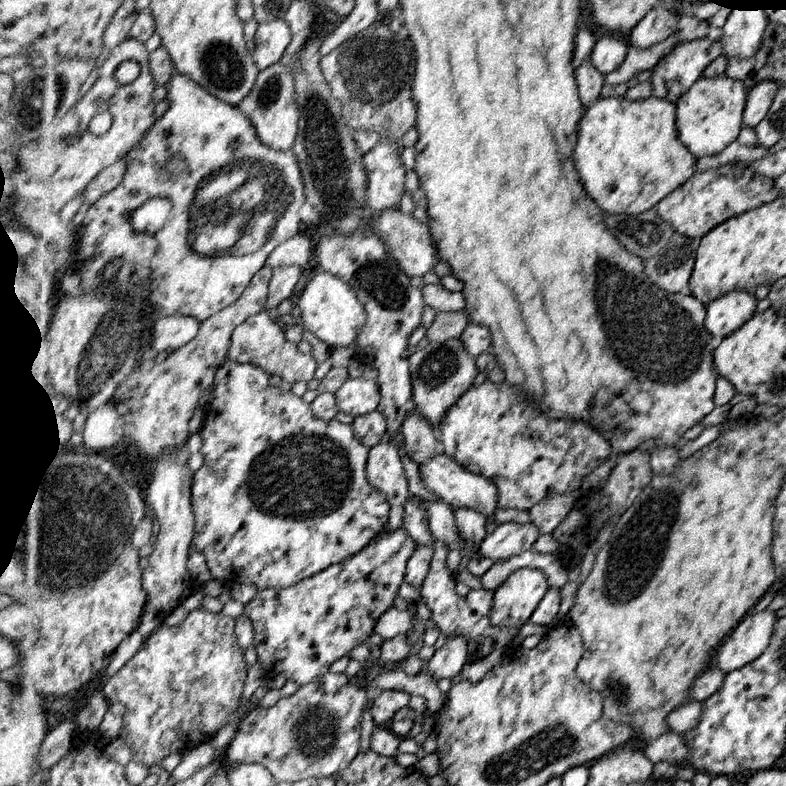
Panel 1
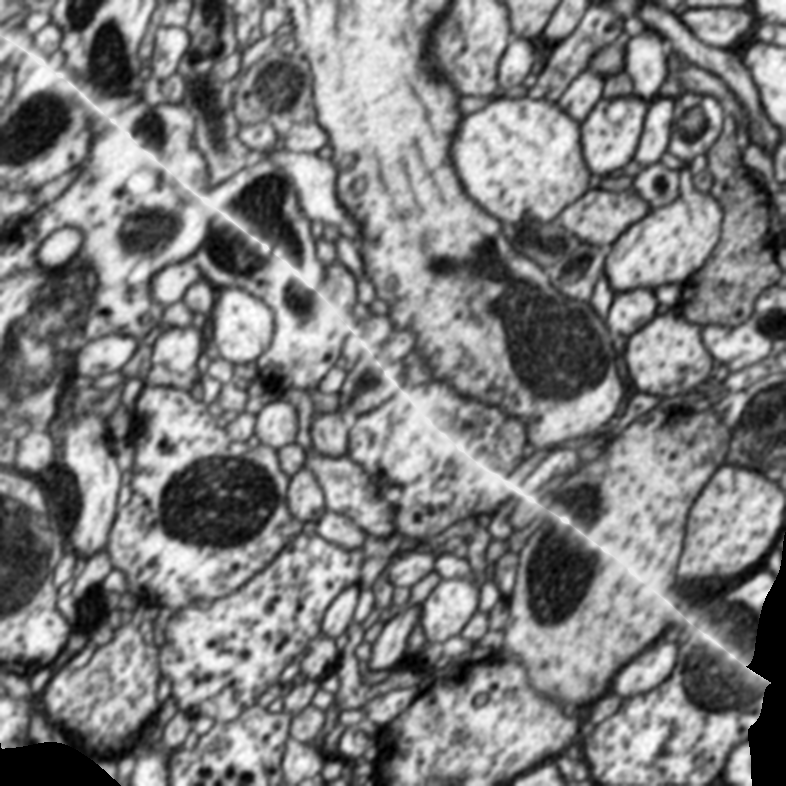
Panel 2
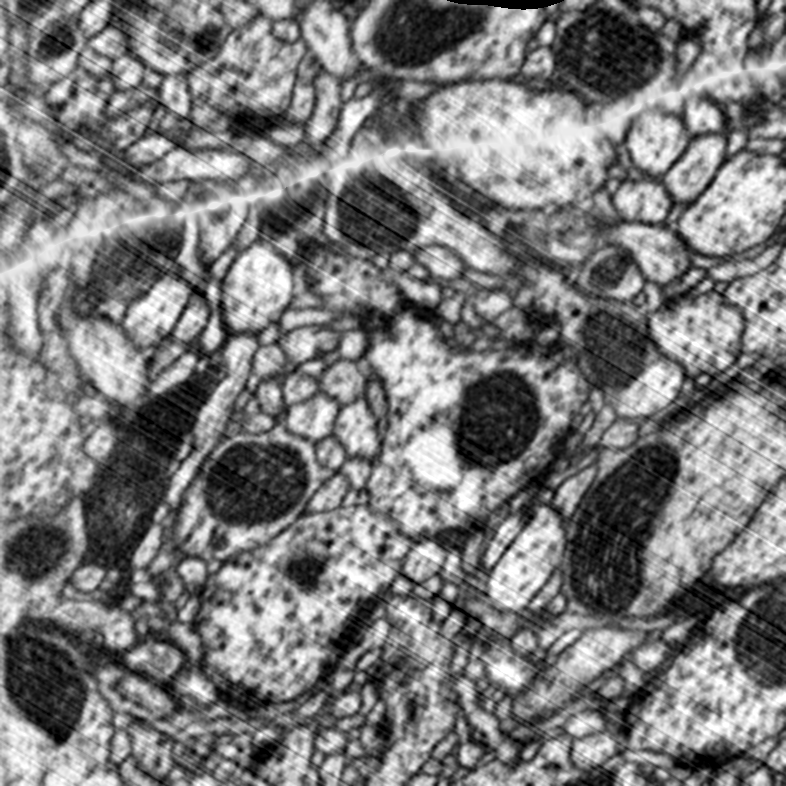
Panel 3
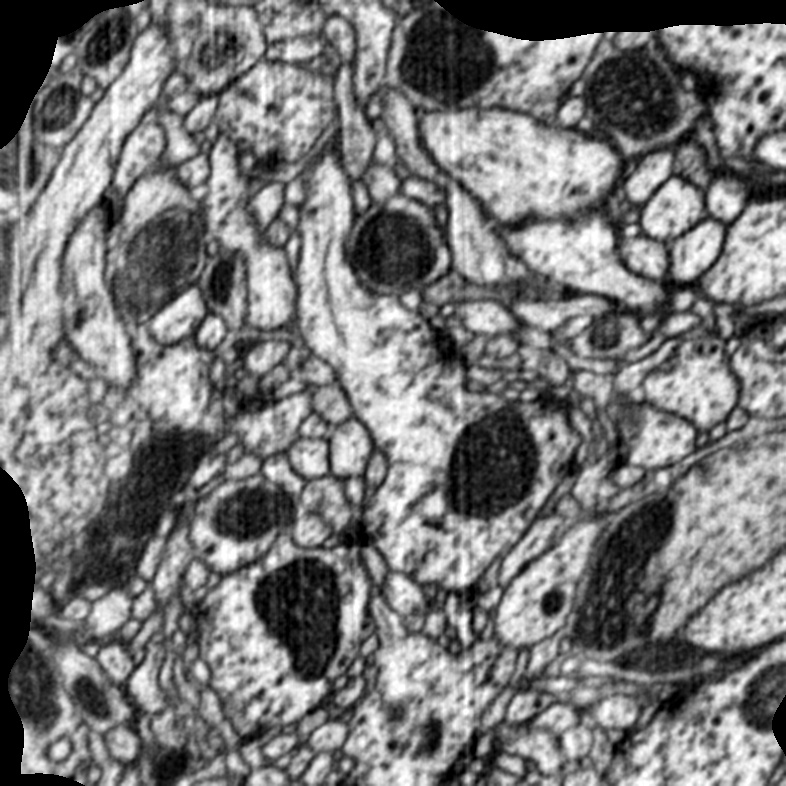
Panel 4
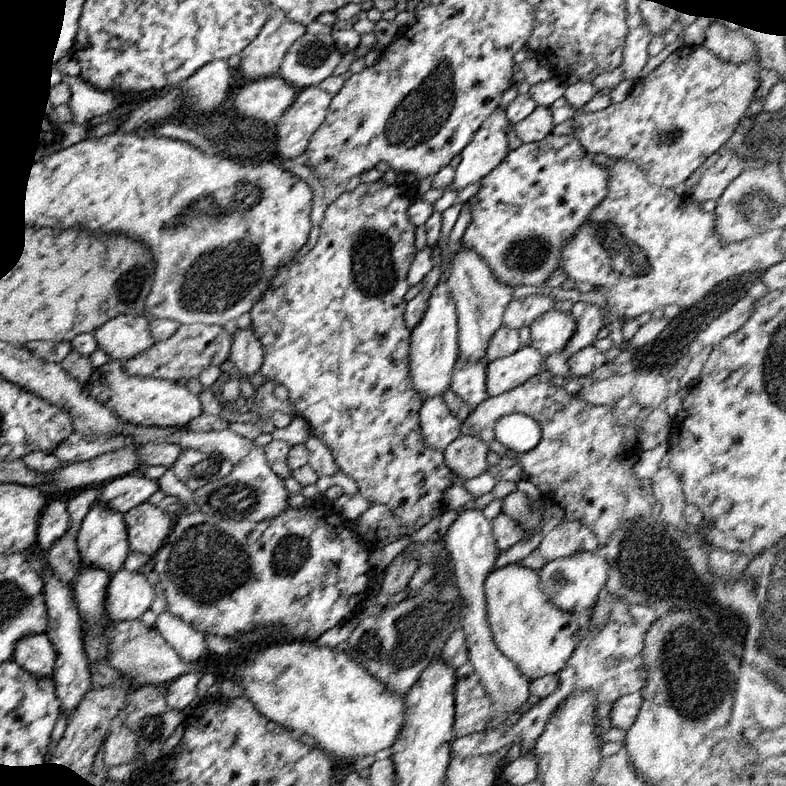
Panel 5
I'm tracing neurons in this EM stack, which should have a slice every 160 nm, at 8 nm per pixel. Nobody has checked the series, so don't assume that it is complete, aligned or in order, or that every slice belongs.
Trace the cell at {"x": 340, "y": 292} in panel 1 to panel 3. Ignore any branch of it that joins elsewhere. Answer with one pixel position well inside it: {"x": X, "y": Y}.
{"x": 258, "y": 289}

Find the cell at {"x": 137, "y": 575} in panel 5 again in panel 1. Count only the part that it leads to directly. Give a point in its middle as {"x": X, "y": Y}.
{"x": 685, "y": 66}

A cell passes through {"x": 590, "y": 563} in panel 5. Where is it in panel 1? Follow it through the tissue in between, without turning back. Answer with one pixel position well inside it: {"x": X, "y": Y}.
{"x": 170, "y": 334}

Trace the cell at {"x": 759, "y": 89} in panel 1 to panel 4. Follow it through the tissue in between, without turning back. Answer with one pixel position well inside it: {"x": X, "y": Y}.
{"x": 692, "y": 255}

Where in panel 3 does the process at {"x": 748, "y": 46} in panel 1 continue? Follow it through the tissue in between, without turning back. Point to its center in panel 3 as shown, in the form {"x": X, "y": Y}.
{"x": 702, "y": 116}

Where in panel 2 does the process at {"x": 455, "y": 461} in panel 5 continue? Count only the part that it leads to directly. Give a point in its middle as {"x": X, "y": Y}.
{"x": 329, "y": 436}

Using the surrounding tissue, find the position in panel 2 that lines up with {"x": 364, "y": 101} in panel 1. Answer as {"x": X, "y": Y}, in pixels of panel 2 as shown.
{"x": 265, "y": 117}

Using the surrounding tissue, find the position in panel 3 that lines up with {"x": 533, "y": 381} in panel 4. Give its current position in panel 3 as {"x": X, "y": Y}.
{"x": 522, "y": 334}

